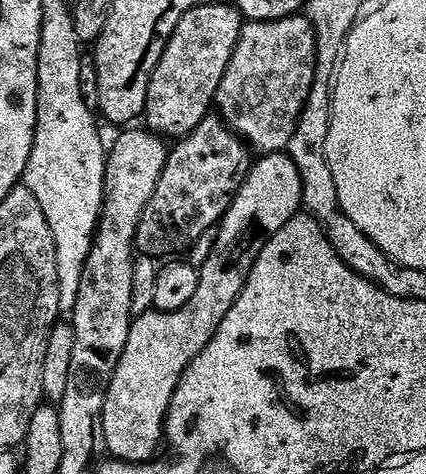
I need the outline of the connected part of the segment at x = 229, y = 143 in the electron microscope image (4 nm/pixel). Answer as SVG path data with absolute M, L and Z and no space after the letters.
M208 116L205 120L201 120L201 124L197 124L197 128L185 138L180 138L170 147L167 155L167 163L161 172L161 180L157 180L157 188L153 192L153 200L149 200L149 204L145 204L145 212L141 216L141 224L135 233L135 249L140 255L145 257L154 258L156 260L167 260L172 256L179 256L182 252L190 251L193 243L202 236L205 232L216 229L219 223L223 221L223 217L227 215L228 208L233 204L235 194L241 188L241 184L249 176L253 165L253 151L226 122L219 116Z

